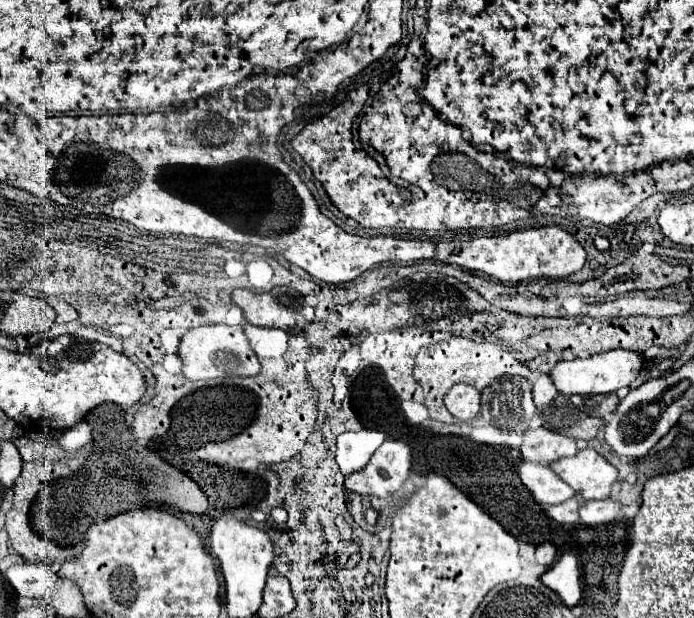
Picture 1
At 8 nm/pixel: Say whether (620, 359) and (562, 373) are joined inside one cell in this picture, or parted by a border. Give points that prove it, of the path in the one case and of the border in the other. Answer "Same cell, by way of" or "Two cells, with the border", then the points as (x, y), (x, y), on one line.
Same cell, by way of (591, 370)

